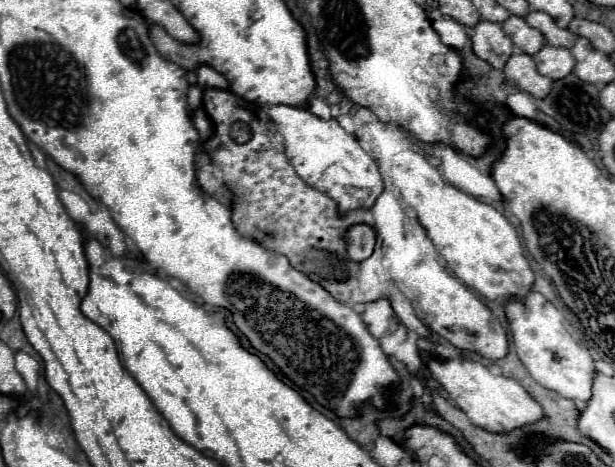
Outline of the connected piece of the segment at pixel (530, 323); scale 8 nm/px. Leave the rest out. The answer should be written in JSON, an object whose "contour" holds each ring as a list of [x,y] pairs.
{"contour":[[[531,291],[527,299],[509,301],[505,305],[509,325],[513,331],[513,345],[531,373],[531,377],[543,387],[559,393],[565,399],[585,405],[591,399],[591,383],[595,379],[595,361],[585,345],[581,345],[565,327],[565,317],[555,309],[541,293]]]}

